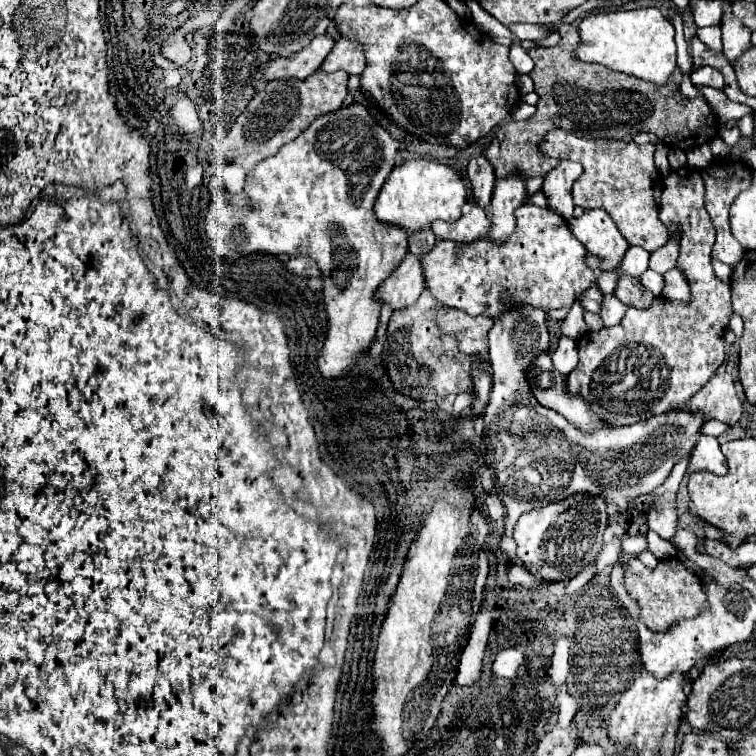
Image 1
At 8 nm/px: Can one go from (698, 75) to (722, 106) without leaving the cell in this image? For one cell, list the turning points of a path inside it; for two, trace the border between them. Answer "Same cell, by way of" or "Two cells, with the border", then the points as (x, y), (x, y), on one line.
Two cells, with the border (695, 86), (711, 87), (724, 91)

